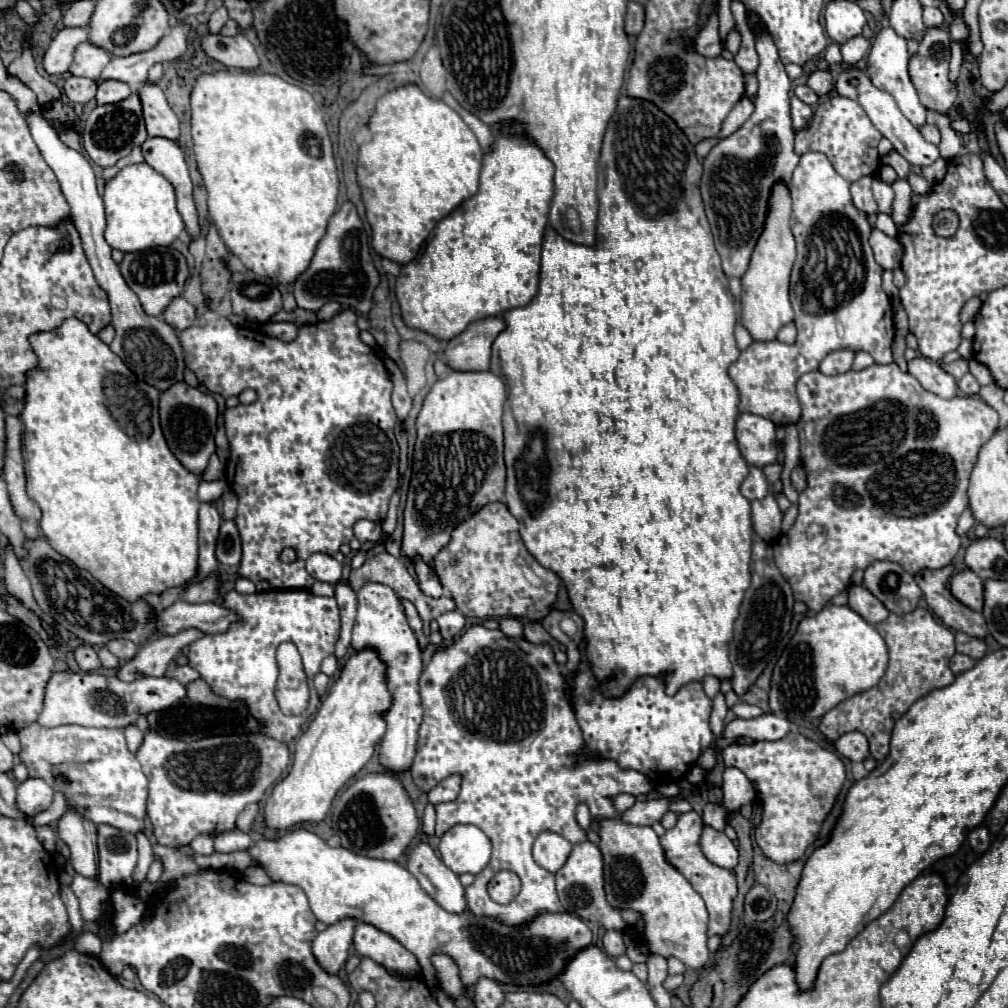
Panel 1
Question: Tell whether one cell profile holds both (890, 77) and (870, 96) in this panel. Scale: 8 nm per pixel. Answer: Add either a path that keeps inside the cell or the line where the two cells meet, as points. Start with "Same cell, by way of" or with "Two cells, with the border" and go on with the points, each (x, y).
Two cells, with the border (867, 71), (872, 83), (878, 89), (892, 95), (904, 117), (920, 129)

